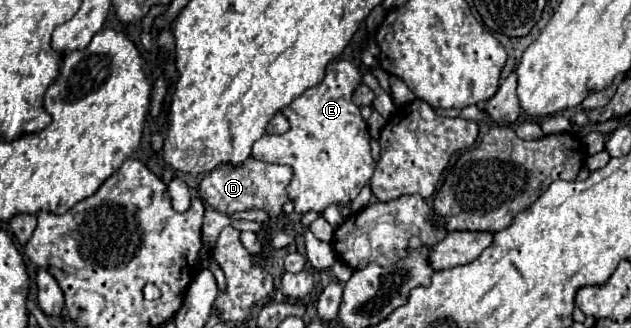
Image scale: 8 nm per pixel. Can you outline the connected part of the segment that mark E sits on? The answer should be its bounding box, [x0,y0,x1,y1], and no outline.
[253,60,377,214]

